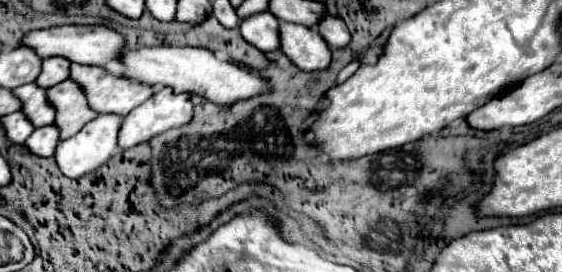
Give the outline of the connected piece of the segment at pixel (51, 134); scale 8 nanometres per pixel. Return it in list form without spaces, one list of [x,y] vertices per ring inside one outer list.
[[[47,125],[47,127],[35,129],[35,131],[31,133],[31,137],[27,137],[27,141],[23,143],[23,147],[27,147],[33,155],[51,157],[53,151],[55,151],[57,141],[59,141],[59,131],[57,131],[57,127]]]

